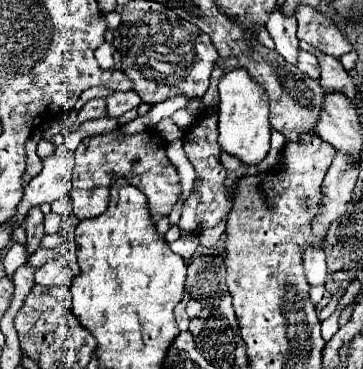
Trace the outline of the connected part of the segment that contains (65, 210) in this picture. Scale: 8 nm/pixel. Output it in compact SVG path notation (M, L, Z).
M68 197L64 199L58 199L51 205L51 211L59 214L63 220L66 220L68 216L73 212L73 206Z

